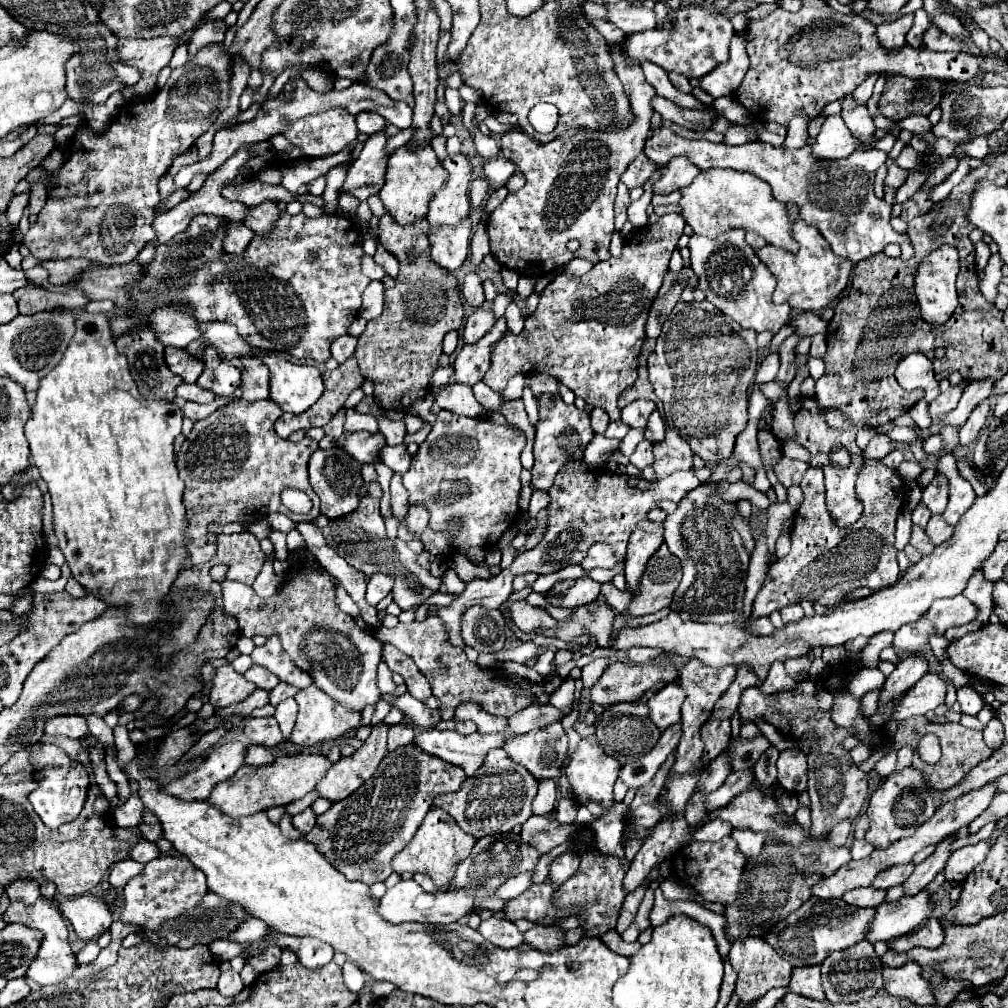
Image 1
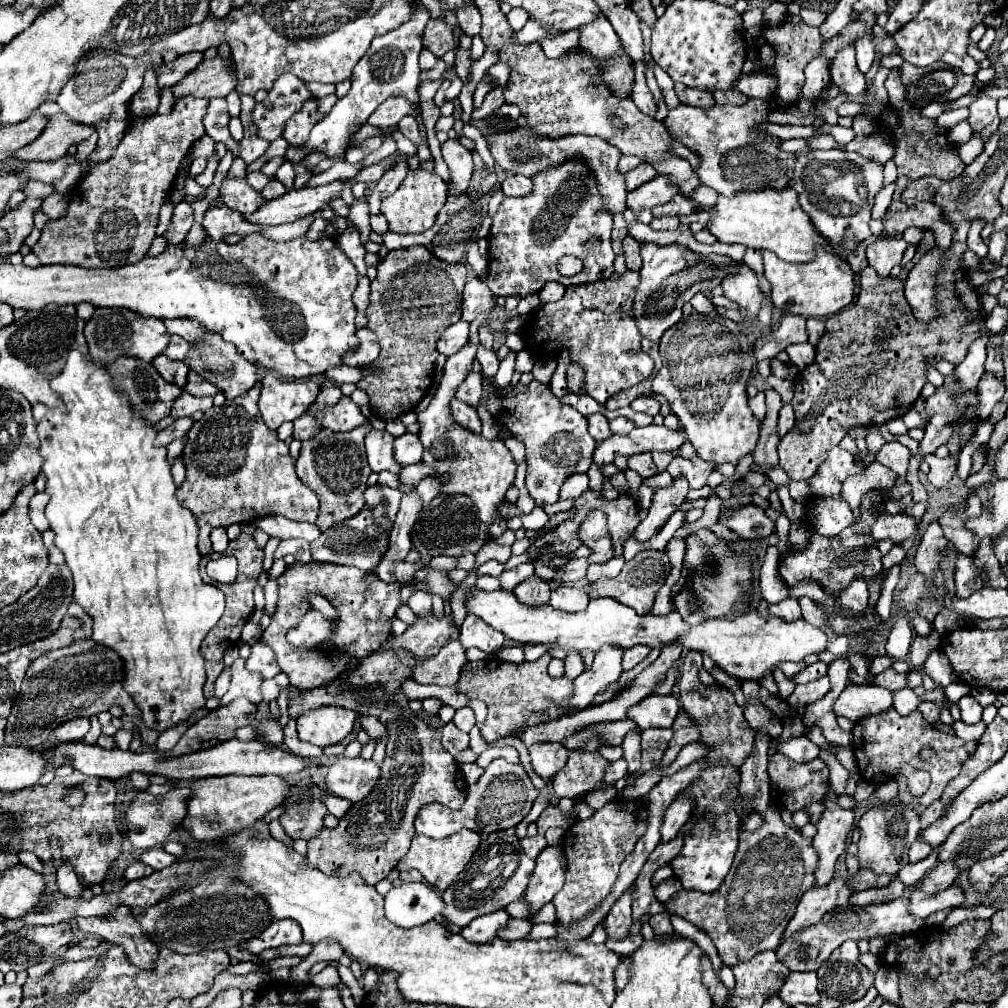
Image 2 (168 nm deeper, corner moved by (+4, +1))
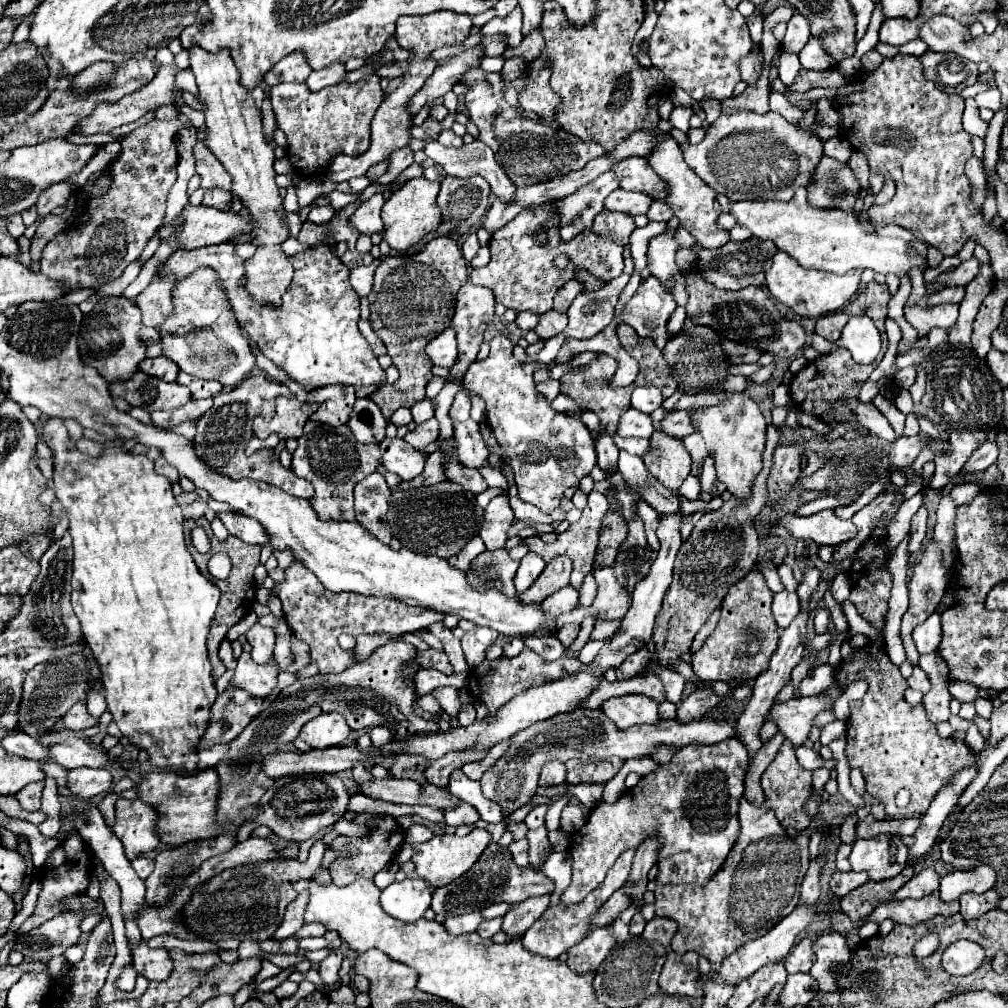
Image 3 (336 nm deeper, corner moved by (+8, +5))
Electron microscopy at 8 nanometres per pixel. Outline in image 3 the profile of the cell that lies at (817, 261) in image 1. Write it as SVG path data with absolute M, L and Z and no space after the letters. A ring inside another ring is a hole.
M778 251L772 268L766 272L766 286L778 302L790 306L796 314L804 318L820 318L834 310L840 310L846 302L850 302L850 298L860 290L860 274L862 270L850 270L842 276L820 270L806 270L798 266L798 262L790 258L790 254Z

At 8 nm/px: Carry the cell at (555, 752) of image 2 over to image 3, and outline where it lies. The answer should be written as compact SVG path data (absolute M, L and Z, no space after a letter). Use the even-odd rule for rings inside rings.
M548 762L540 772L540 786L560 786L566 782L566 766L562 762Z

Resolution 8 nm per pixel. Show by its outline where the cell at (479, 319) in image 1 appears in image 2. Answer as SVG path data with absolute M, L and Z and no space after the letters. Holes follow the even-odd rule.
M464 320L452 324L452 326L442 334L442 338L438 340L438 352L444 354L444 356L456 354L456 352L458 352L462 346L466 346L466 342L468 342L468 328L470 328L470 324L464 322Z

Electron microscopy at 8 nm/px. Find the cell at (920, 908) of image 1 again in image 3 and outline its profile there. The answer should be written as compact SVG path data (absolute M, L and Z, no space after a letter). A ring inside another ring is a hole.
M976 866L972 870L954 870L940 880L940 898L944 902L958 900L964 892L988 892L996 884L996 870L992 866Z

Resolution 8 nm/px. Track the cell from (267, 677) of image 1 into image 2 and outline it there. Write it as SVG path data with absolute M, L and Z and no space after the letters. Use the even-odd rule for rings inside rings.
M256 642L252 646L252 654L246 660L246 670L262 674L262 678L274 678L280 672L276 658L274 658L274 652L260 642Z

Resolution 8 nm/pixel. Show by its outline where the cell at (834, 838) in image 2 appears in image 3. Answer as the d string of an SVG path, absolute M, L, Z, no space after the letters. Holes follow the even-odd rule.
M818 860L810 862L810 868L808 868L808 874L800 886L800 904L802 906L814 906L820 898L820 876L818 876Z

